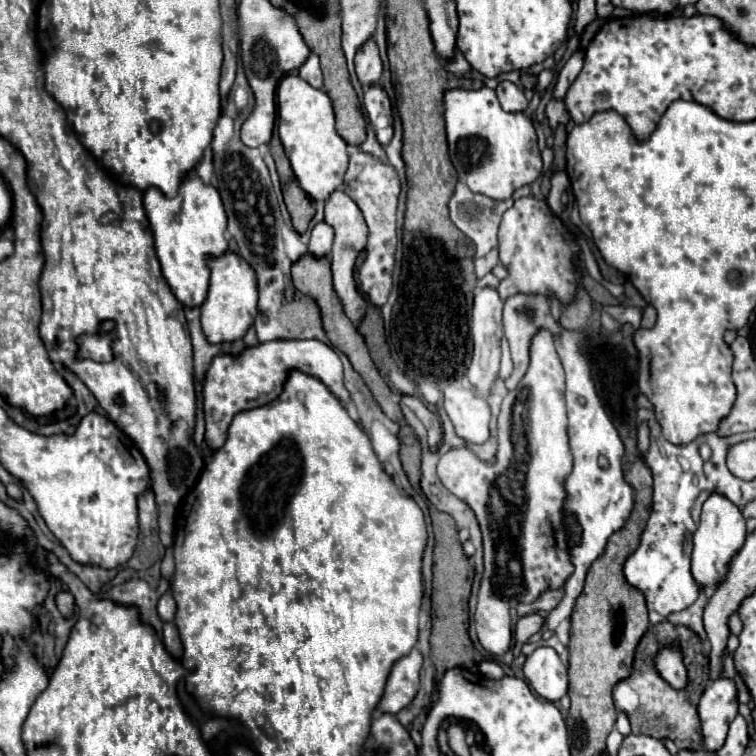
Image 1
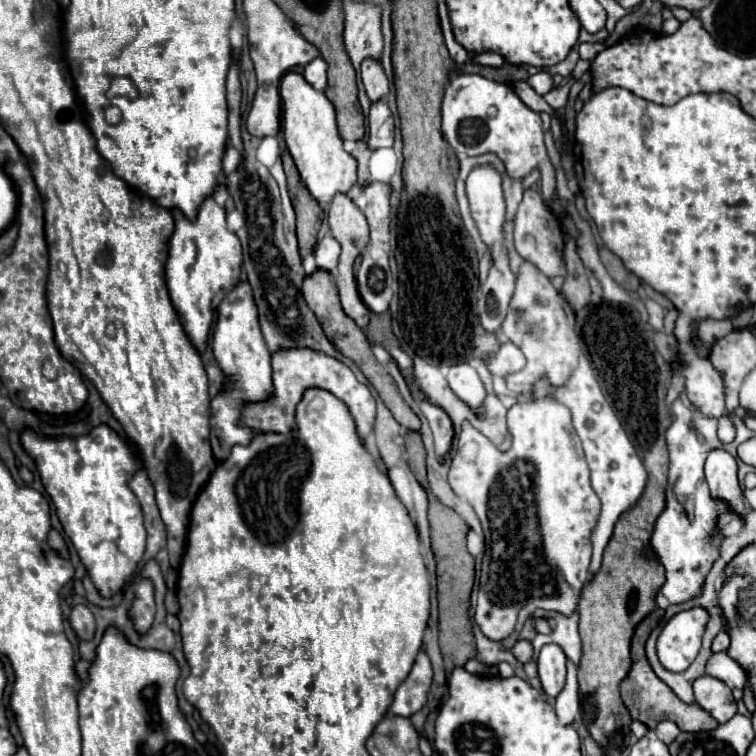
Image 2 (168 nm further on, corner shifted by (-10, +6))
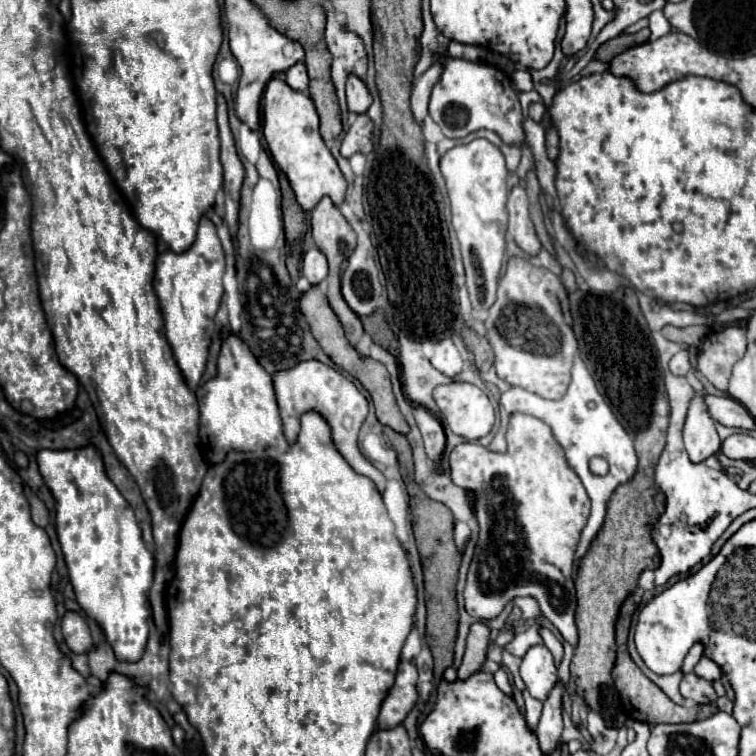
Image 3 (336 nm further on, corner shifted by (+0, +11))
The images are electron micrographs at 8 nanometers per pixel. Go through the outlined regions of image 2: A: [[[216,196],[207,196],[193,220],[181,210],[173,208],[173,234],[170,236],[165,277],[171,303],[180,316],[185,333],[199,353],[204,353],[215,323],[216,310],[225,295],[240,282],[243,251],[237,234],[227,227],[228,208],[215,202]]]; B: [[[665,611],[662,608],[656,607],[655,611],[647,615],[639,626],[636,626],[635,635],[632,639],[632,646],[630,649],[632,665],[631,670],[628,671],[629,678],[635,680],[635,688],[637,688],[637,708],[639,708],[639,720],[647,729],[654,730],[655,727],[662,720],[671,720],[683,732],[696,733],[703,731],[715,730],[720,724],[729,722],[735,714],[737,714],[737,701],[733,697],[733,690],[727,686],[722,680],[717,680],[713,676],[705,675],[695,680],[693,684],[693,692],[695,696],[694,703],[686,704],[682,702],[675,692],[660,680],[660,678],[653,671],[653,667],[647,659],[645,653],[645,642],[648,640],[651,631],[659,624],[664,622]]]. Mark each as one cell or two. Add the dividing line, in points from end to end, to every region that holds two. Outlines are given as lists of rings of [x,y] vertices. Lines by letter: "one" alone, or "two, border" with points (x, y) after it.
A: one
B: two, border (694, 703), (698, 703), (719, 724)

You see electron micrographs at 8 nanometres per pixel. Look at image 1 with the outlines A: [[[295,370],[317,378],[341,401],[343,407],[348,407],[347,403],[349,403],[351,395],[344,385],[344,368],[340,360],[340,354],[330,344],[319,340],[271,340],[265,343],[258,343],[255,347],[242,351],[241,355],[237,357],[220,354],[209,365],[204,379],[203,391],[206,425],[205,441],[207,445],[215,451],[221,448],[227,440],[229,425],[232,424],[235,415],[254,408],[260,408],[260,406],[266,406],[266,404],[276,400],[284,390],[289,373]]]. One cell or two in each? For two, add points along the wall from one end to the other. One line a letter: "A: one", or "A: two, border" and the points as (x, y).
A: one

